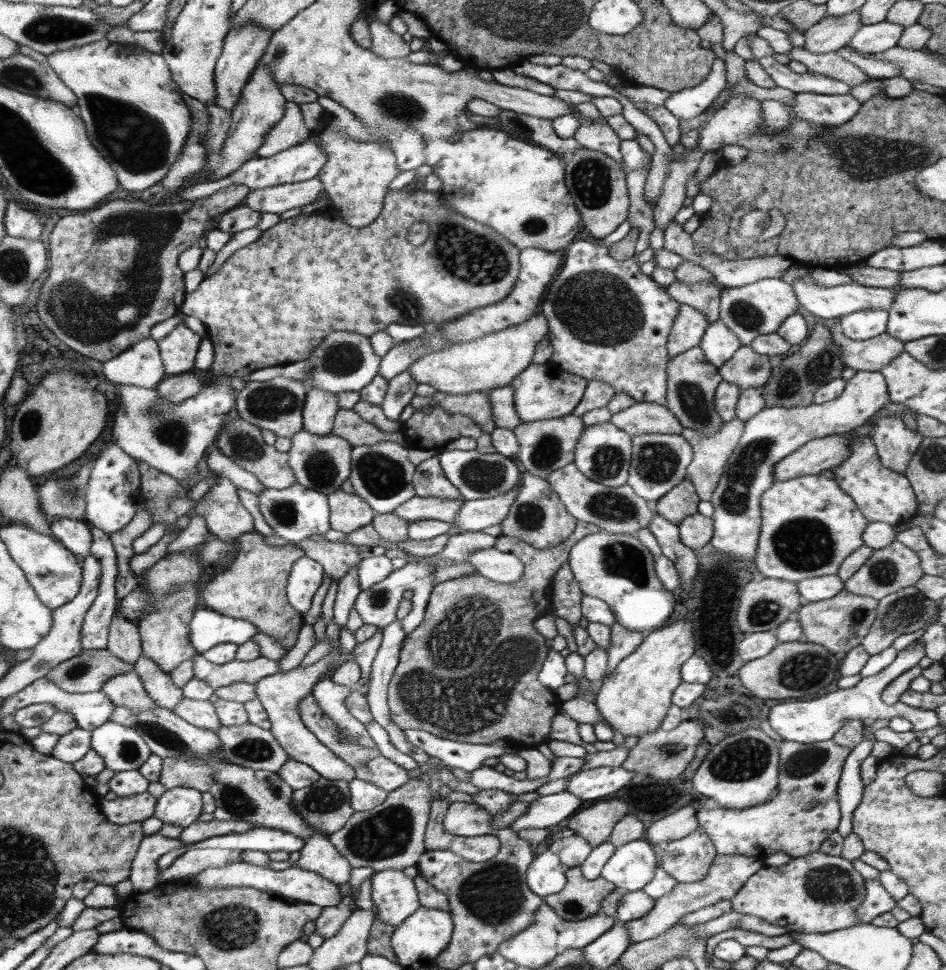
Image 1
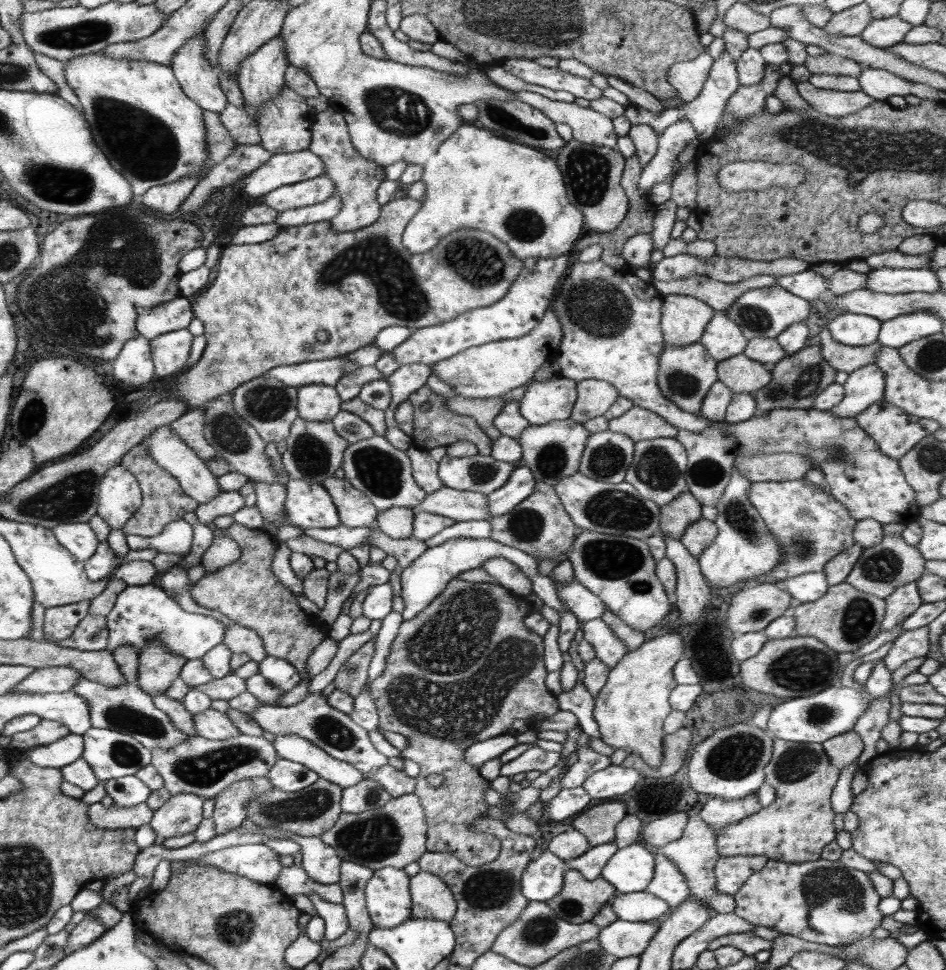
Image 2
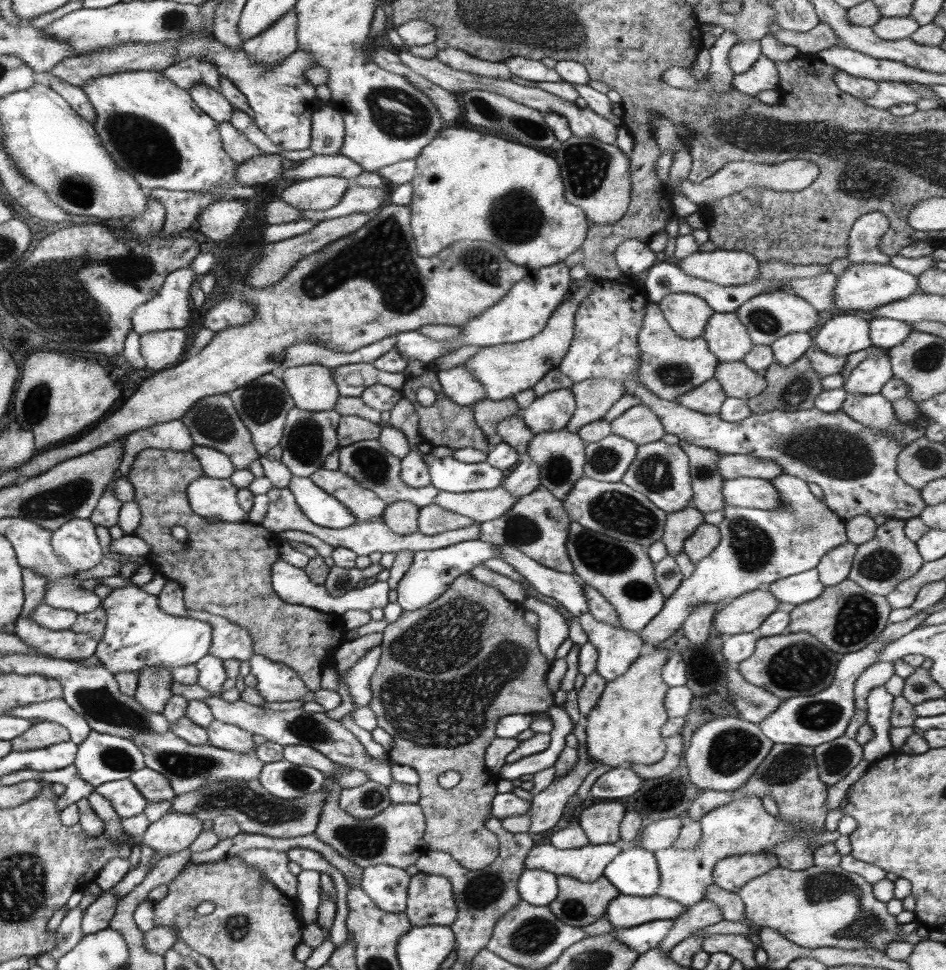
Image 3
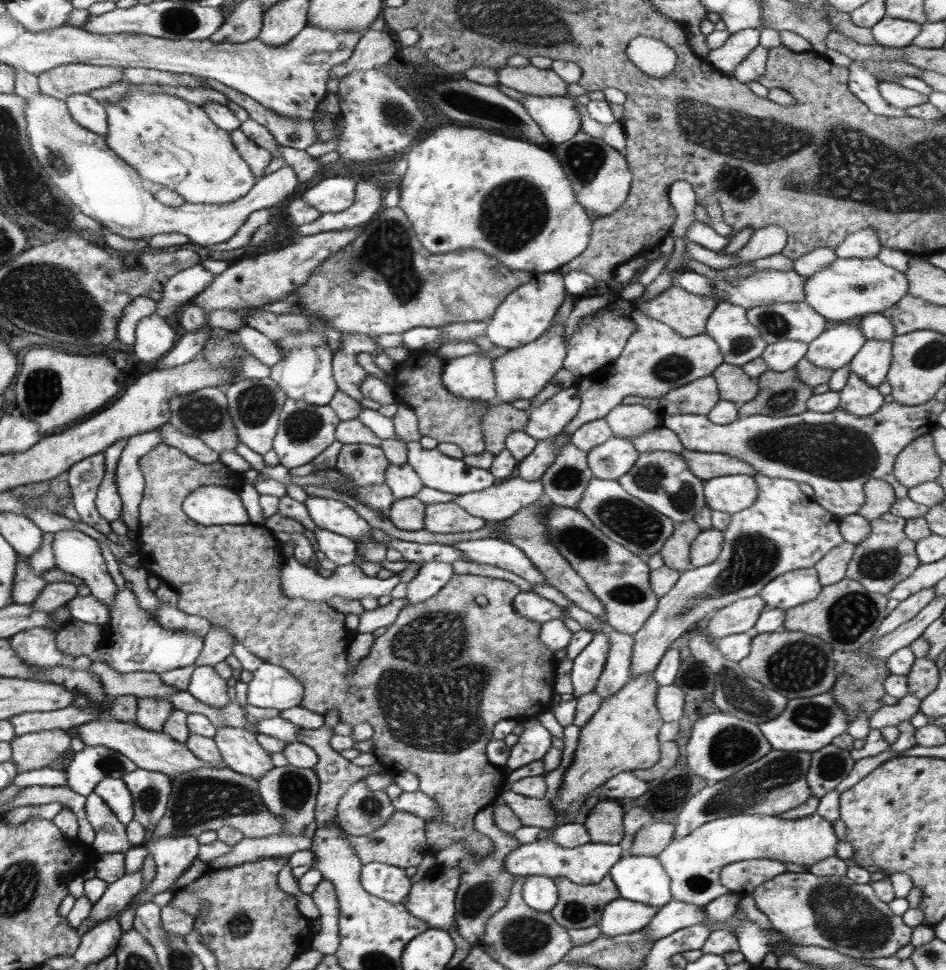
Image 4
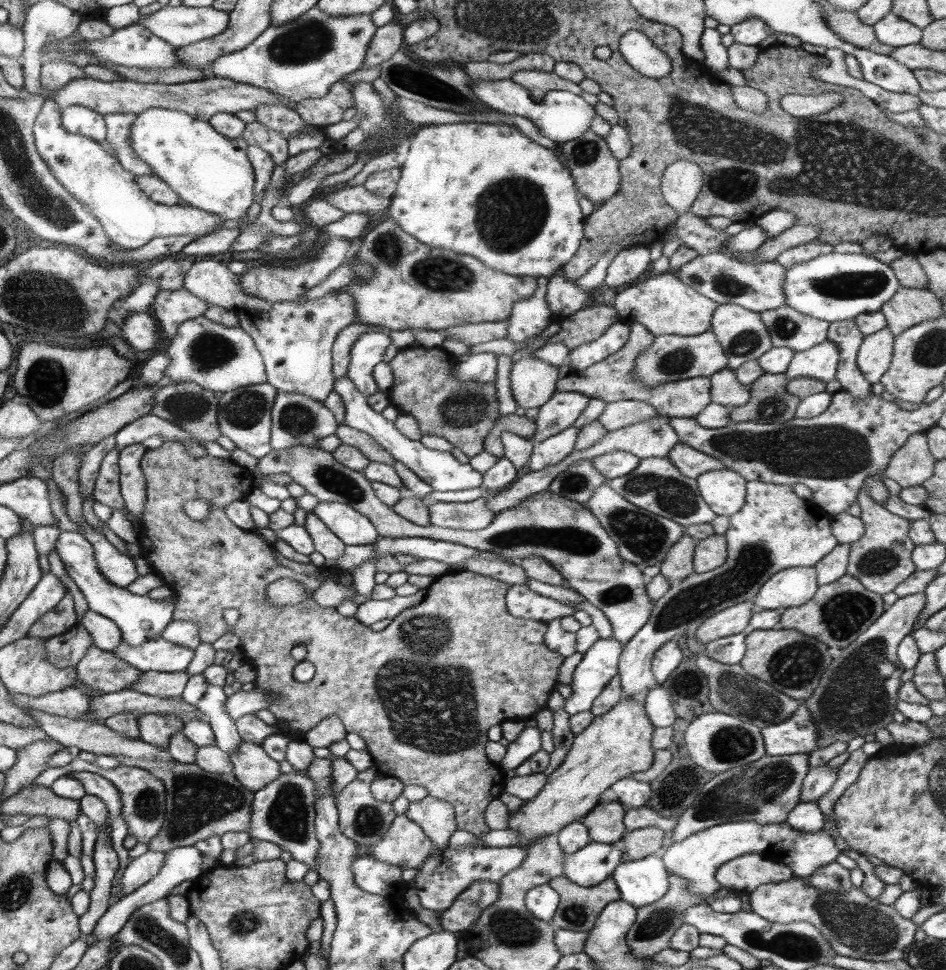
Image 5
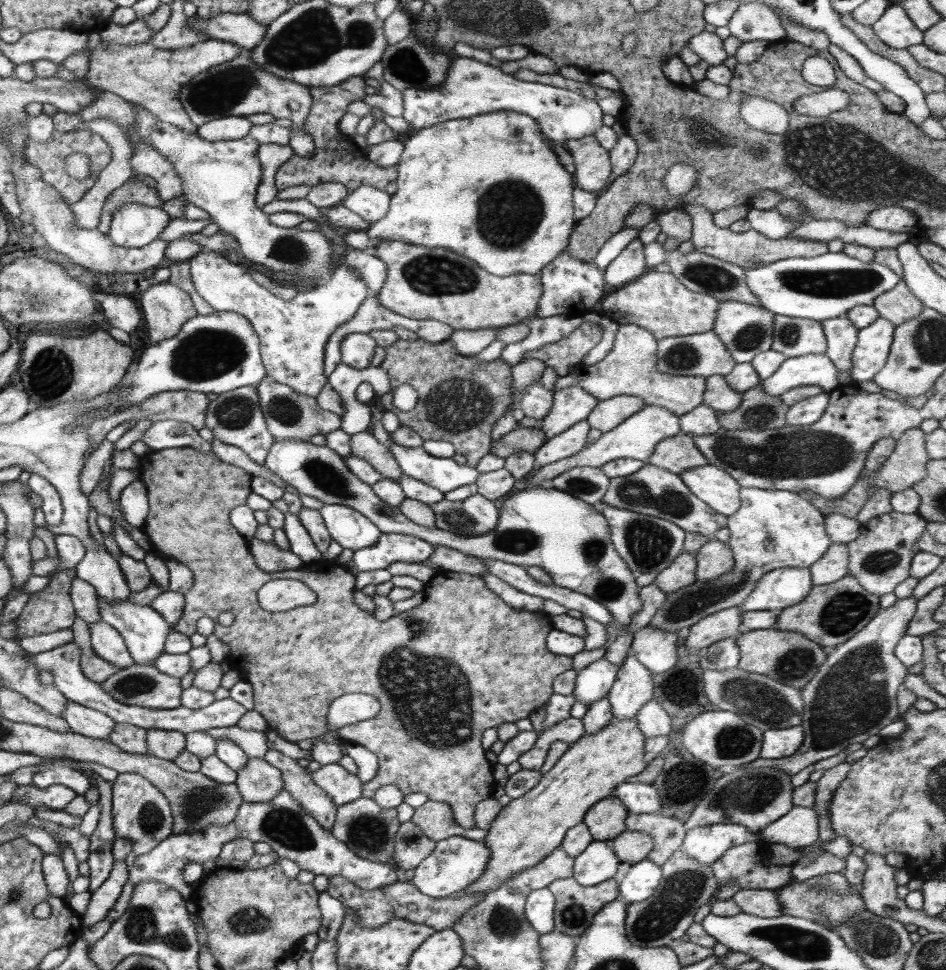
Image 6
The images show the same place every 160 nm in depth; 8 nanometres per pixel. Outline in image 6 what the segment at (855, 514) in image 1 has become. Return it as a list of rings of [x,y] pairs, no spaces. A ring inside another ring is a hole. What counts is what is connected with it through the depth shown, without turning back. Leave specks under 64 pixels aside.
[[[708,463],[681,472],[684,484],[716,512],[729,517],[741,505],[741,486],[726,471]]]

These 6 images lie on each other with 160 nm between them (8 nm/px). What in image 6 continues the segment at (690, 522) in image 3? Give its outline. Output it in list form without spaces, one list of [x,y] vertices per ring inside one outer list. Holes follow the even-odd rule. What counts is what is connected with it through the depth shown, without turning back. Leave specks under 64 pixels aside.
[[[682,552],[672,561],[672,564],[668,565],[668,568],[656,574],[656,586],[666,593],[676,592],[685,586],[694,584],[694,581],[697,580],[696,569],[696,557],[690,553]]]

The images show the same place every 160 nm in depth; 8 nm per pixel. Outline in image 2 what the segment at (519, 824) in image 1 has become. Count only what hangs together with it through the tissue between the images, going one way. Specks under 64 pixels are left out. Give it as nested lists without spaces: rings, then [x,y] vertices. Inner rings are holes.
[[[581,787],[561,789],[552,801],[547,802],[547,818],[562,822],[574,814],[582,813],[590,802],[592,798]]]

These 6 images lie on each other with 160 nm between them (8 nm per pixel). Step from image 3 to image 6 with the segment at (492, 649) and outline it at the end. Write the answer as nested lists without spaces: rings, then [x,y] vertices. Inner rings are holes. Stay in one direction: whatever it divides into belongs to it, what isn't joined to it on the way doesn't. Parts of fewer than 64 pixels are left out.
[[[190,447],[165,448],[164,450],[149,451],[148,456],[146,456],[146,468],[148,468],[148,480],[144,480],[144,483],[147,488],[147,497],[149,500],[149,513],[145,518],[142,529],[150,539],[153,551],[158,556],[165,560],[174,559],[185,564],[192,571],[194,579],[192,588],[188,593],[184,594],[185,607],[183,608],[180,620],[176,623],[175,630],[190,637],[196,632],[196,622],[198,622],[199,618],[202,618],[202,616],[212,618],[215,622],[214,636],[217,636],[218,640],[221,640],[230,647],[229,656],[226,658],[226,661],[228,661],[231,668],[240,673],[243,679],[252,684],[254,710],[262,714],[264,720],[267,722],[268,730],[277,732],[282,738],[288,740],[288,742],[297,743],[300,742],[300,740],[321,739],[322,736],[325,736],[325,732],[329,730],[327,712],[330,703],[335,698],[351,692],[376,696],[380,704],[382,704],[378,716],[374,716],[374,718],[370,718],[370,720],[362,720],[356,724],[349,724],[348,726],[337,728],[337,736],[339,736],[342,744],[361,744],[378,758],[378,774],[376,774],[370,782],[363,784],[362,791],[364,792],[362,792],[362,797],[372,799],[372,797],[374,797],[374,791],[378,790],[378,788],[388,784],[394,785],[394,787],[398,787],[400,792],[404,795],[422,793],[425,794],[429,800],[448,804],[450,809],[452,809],[453,818],[458,826],[462,826],[462,828],[466,828],[466,830],[475,828],[476,822],[474,816],[476,806],[478,806],[478,802],[490,798],[496,786],[493,777],[493,766],[486,760],[486,751],[484,751],[481,745],[482,732],[487,728],[497,728],[503,722],[515,723],[517,720],[522,720],[522,718],[529,718],[529,714],[533,710],[544,706],[547,700],[553,695],[552,682],[554,682],[554,678],[556,678],[558,674],[572,669],[571,657],[554,654],[547,649],[545,642],[548,633],[553,629],[550,616],[543,610],[540,611],[539,614],[535,614],[511,607],[486,586],[482,576],[466,572],[457,573],[442,570],[425,583],[425,589],[423,590],[425,597],[422,604],[416,606],[416,608],[402,612],[399,615],[391,616],[388,620],[376,620],[372,613],[360,608],[353,601],[355,573],[349,568],[340,565],[337,560],[320,559],[314,563],[304,563],[300,568],[295,568],[294,570],[283,570],[271,573],[264,572],[264,570],[260,570],[260,568],[256,566],[254,557],[250,554],[249,541],[232,526],[230,520],[231,510],[236,508],[236,506],[247,504],[247,498],[251,493],[252,476],[243,468],[222,462],[212,451],[205,453]],[[280,578],[301,580],[312,592],[316,593],[316,602],[311,605],[297,606],[286,612],[268,612],[264,610],[257,600],[257,592],[265,582],[268,582],[270,579],[276,580]],[[221,612],[234,614],[234,622],[230,626],[223,626],[218,622],[218,616],[220,616]],[[454,666],[458,666],[464,676],[454,676]]]

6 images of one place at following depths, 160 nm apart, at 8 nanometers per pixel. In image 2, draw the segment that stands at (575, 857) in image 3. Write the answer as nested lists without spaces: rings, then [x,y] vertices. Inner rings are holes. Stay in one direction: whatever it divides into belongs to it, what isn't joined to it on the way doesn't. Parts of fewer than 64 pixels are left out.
[[[614,843],[599,844],[590,847],[582,856],[567,860],[566,863],[570,869],[580,872],[586,880],[596,880],[601,876],[602,868],[617,849]]]

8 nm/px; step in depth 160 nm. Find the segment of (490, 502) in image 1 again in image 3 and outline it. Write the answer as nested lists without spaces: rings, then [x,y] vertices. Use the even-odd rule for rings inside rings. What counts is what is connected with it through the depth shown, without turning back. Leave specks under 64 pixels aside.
[[[524,453],[518,459],[518,466],[504,477],[504,488],[508,489],[518,500],[530,494],[541,485],[539,466]]]

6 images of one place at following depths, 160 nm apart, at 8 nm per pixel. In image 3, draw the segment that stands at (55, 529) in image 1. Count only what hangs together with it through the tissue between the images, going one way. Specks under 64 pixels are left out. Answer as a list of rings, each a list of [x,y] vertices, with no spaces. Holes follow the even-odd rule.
[[[73,518],[53,531],[54,553],[75,570],[90,570],[101,563],[102,548],[95,524],[88,519]]]

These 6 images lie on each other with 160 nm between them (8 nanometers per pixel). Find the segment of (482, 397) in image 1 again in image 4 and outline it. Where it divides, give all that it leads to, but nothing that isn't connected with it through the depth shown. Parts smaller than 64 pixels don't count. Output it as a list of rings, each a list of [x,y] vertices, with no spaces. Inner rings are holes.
[[[500,402],[488,407],[481,422],[485,451],[493,455],[502,452],[506,437],[515,430],[523,431],[527,422],[528,412],[517,410],[510,403]]]

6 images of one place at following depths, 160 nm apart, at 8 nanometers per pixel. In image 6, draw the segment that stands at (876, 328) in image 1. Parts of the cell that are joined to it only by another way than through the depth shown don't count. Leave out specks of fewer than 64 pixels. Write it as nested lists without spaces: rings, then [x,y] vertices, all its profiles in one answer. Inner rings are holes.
[[[808,354],[786,359],[772,376],[761,381],[762,390],[770,396],[781,396],[791,388],[797,386],[819,386],[825,393],[829,393],[839,385],[836,375],[838,369],[825,354]]]

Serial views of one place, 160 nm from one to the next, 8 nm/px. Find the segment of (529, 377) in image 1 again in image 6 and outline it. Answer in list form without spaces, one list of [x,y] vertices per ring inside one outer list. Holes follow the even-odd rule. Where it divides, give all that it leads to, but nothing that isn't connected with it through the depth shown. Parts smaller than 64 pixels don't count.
[[[579,386],[555,390],[552,409],[539,423],[539,427],[549,439],[577,422],[587,420],[598,402],[586,389]]]

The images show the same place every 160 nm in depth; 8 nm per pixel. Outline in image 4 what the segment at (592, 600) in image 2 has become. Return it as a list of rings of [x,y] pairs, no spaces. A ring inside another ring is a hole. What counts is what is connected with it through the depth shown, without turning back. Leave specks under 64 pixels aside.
[[[494,537],[467,540],[449,544],[458,549],[469,560],[480,564],[499,566],[521,576],[530,584],[546,583],[539,570],[514,544]]]

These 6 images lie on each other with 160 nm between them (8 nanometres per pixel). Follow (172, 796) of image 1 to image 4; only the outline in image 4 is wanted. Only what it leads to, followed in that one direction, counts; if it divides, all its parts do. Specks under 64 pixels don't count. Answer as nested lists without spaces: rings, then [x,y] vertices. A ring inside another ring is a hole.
[[[153,836],[144,847],[152,853],[156,876],[150,882],[146,892],[140,892],[133,898],[139,907],[150,902],[156,893],[171,890],[172,883],[178,876],[184,874],[199,853],[196,836]]]

